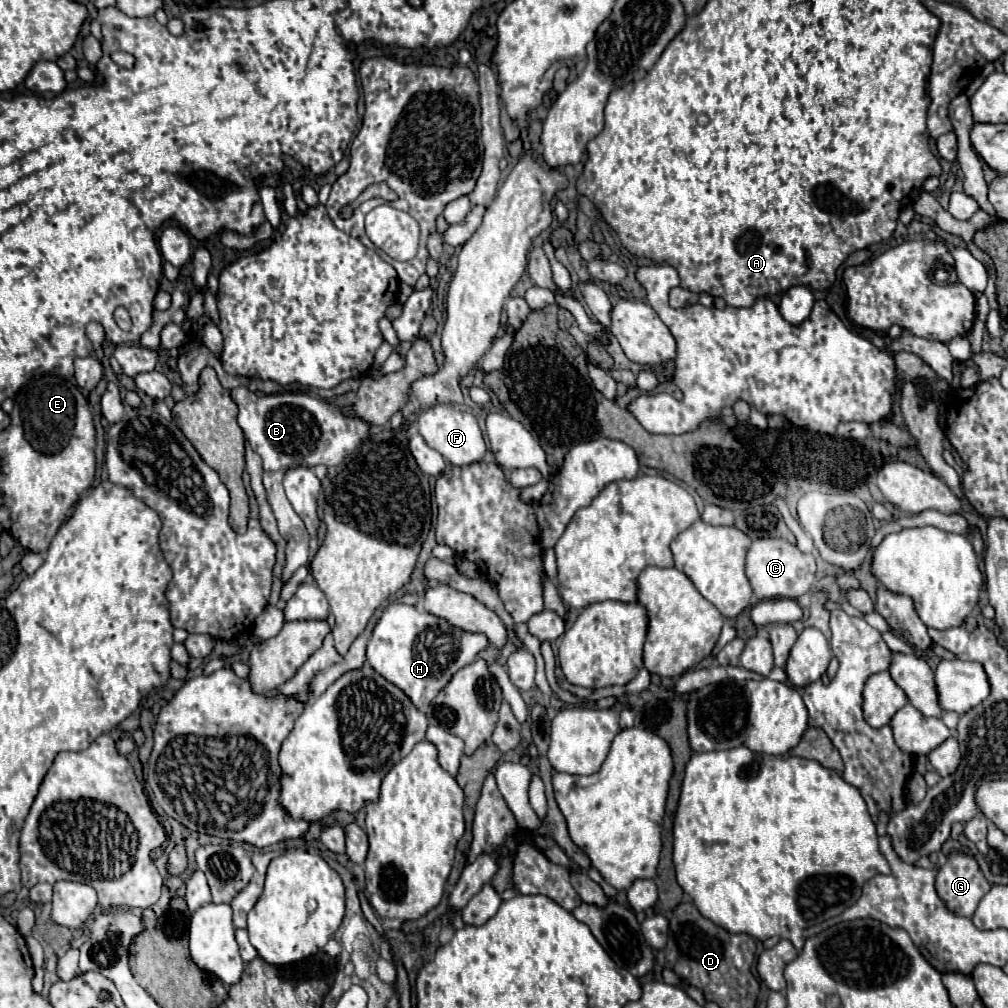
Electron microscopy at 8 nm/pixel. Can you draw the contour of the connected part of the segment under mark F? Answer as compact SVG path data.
M433 405L427 411L423 411L417 417L417 427L425 443L443 455L443 459L451 465L469 465L475 461L481 461L485 455L485 441L481 435L481 429L477 425L477 419L471 413L459 411L453 405Z

